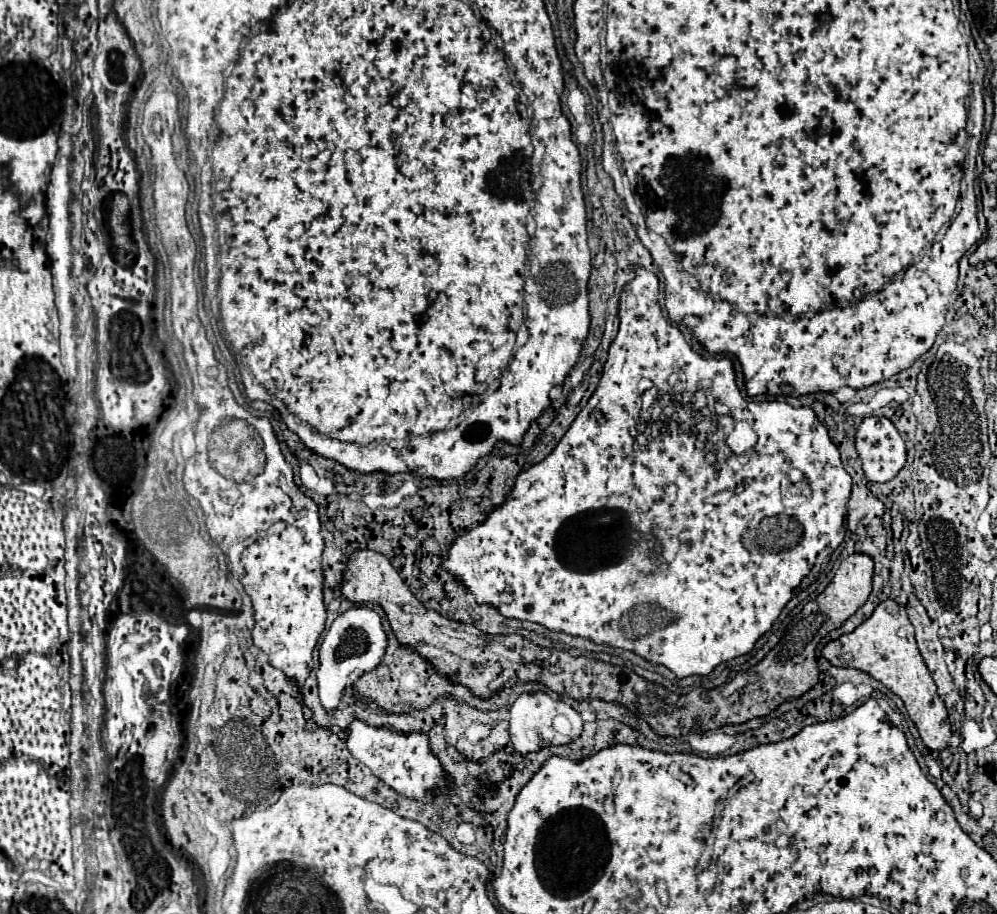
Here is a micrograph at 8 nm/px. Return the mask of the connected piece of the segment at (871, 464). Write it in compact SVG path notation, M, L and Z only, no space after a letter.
M867 416L857 434L855 446L863 462L863 472L871 482L893 480L907 462L905 442L891 420Z

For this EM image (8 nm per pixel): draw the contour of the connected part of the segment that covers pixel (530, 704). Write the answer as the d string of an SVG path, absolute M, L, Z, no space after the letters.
M543 692L523 694L509 708L509 732L511 744L519 754L531 754L545 746L567 746L581 736L581 716L565 702L553 700Z

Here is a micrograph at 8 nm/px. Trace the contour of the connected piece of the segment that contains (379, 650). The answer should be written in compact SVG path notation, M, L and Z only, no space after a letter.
M355 606L335 618L327 636L321 642L319 670L317 670L319 700L327 712L339 706L345 694L345 688L353 686L361 674L379 666L385 654L385 646L387 646L387 636L381 628L381 618L375 610L365 606Z

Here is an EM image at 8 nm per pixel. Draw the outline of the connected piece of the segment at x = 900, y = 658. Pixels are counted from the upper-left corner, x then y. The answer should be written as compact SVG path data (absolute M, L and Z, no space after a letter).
M893 600L881 602L875 612L857 626L851 634L845 634L837 640L831 640L823 650L821 656L829 660L833 666L843 668L855 668L861 672L867 672L881 684L885 684L893 694L897 694L907 712L909 718L915 722L923 744L929 750L943 750L949 746L951 738L951 726L947 720L947 710L943 700L937 694L937 686L933 678L929 676L929 670L917 650L913 626L907 618L907 612L903 606L899 606Z

